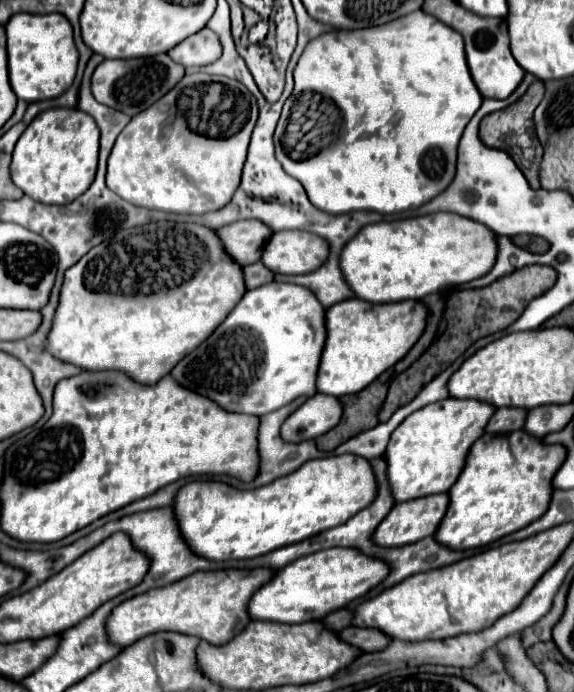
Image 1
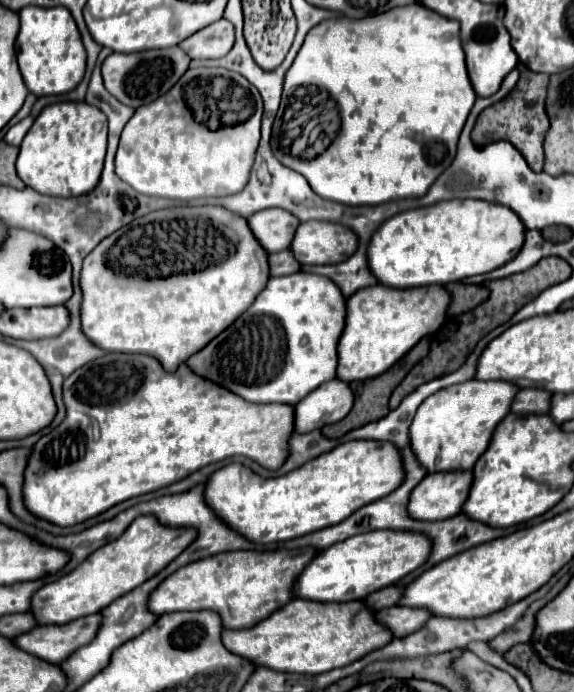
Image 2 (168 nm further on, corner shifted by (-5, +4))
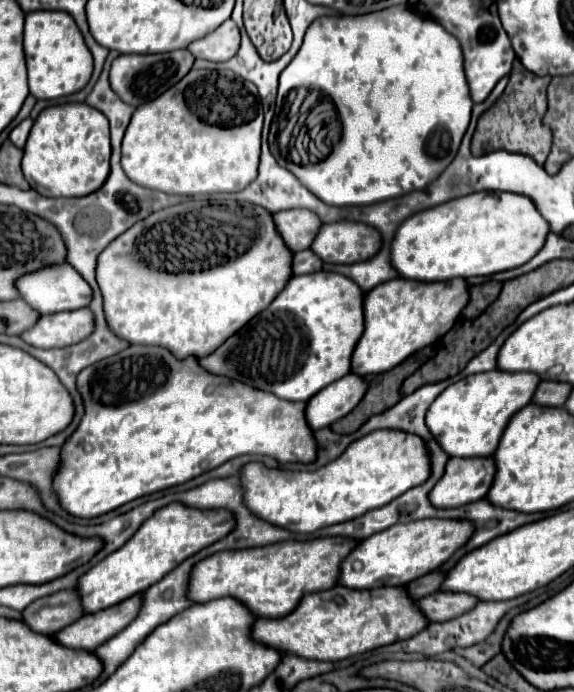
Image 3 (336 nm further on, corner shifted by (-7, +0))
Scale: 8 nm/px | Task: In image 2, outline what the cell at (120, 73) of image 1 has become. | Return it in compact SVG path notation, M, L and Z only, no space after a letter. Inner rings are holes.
M178 46L162 48L162 50L132 52L132 54L114 52L104 60L102 76L104 76L104 86L108 88L108 92L122 104L136 110L144 104L154 102L162 94L166 94L180 80L180 76L188 70L188 64L190 64L190 58Z

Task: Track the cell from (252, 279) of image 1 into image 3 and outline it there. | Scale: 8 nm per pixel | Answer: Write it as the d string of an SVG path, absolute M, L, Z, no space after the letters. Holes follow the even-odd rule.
M302 250L294 254L294 274L310 274L322 270L322 260L312 250Z

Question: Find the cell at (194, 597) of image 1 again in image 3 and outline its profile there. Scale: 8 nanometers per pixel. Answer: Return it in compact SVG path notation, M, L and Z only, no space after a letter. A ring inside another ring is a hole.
M326 536L306 542L286 540L262 548L224 550L194 566L188 596L194 602L234 596L246 604L256 618L280 618L290 614L304 594L336 586L338 568L356 544L358 540L346 540L344 536Z

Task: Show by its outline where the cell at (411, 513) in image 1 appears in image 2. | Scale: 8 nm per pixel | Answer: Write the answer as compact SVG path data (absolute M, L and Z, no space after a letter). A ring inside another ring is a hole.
M438 472L424 476L408 500L408 516L438 522L460 512L472 484L472 472Z

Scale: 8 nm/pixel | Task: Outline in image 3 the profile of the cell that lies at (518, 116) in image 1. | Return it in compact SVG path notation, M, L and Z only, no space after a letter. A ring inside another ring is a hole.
M520 60L514 62L510 72L510 82L502 96L480 116L478 120L478 138L472 136L472 154L482 156L492 150L506 150L506 152L518 152L526 154L536 160L536 164L544 164L550 146L552 146L552 134L542 124L542 112L546 112L546 88L550 84L550 76L534 76L528 72Z

